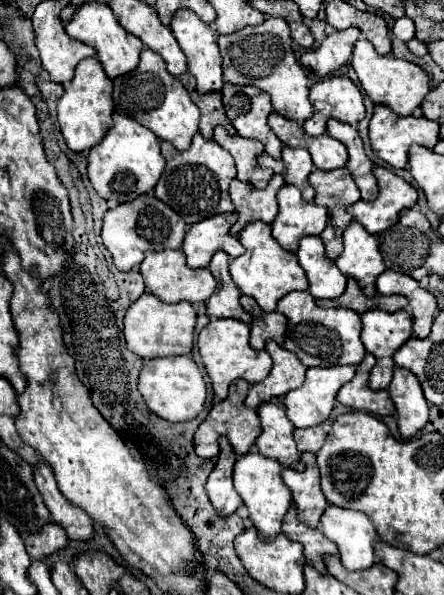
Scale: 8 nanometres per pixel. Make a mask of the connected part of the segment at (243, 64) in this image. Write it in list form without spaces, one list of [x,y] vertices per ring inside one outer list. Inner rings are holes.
[[[268,17],[256,27],[244,27],[230,35],[218,35],[224,81],[234,85],[254,85],[272,97],[272,109],[286,119],[304,123],[314,109],[308,101],[308,77],[298,65],[292,49],[288,23],[282,17]]]

